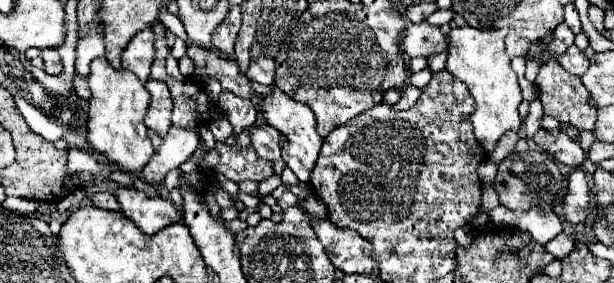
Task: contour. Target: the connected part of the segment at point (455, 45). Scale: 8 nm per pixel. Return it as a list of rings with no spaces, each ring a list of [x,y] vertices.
[[[454,27],[448,35],[450,39],[450,49],[448,49],[448,61],[446,61],[446,71],[452,73],[456,79],[466,83],[476,109],[470,115],[470,123],[474,127],[474,135],[482,149],[486,153],[492,153],[496,149],[498,139],[508,131],[514,129],[518,131],[520,127],[520,115],[518,115],[518,105],[522,101],[522,93],[518,87],[516,73],[510,67],[510,58],[505,51],[505,38],[508,29],[492,29],[492,31],[482,31],[474,27]]]

